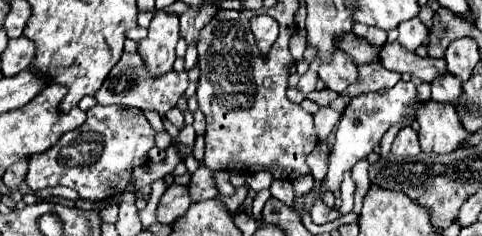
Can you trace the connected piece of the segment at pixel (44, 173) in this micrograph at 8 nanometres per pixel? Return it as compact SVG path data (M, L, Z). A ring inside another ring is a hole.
M93 106L87 110L87 122L67 134L47 152L33 154L29 158L29 172L25 182L31 190L41 190L49 186L69 186L79 192L83 200L109 200L121 196L127 184L131 182L131 174L135 166L147 164L147 152L155 146L155 130L147 122L143 110L139 108L119 108L119 106Z

